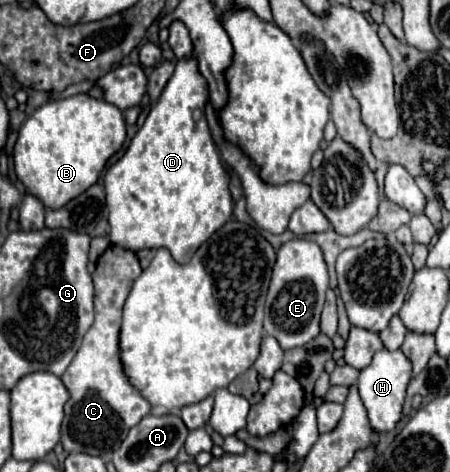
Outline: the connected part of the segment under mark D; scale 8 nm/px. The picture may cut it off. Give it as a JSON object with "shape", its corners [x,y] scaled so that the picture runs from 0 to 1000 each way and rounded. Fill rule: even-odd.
{"shape":[[[389,40],[376,53],[376,95],[393,117],[389,155],[367,180],[353,214],[327,244],[318,269],[291,294],[278,328],[242,354],[233,367],[233,409],[242,443],[242,511],[260,523],[287,528],[296,536],[313,528],[376,528],[380,544],[411,561],[424,553],[429,536],[456,515],[518,451],[518,422],[509,409],[509,375],[491,350],[482,311],[469,294],[451,222],[460,206],[460,172],[442,159],[438,133],[424,121],[424,83],[407,44]]]}

